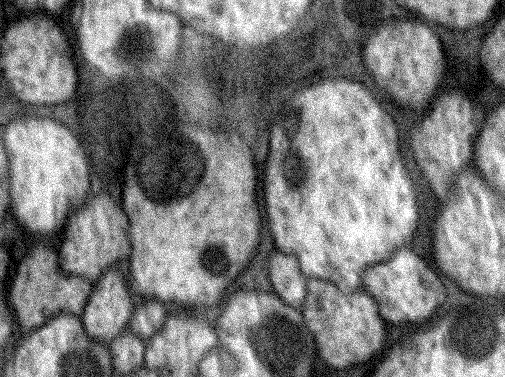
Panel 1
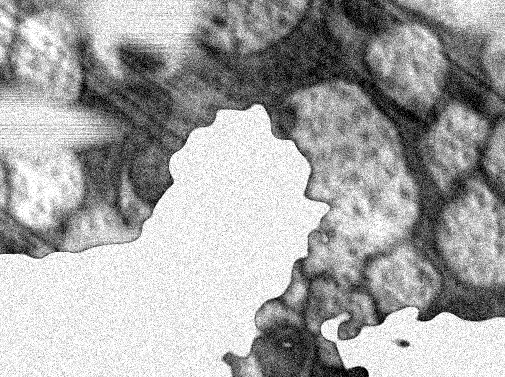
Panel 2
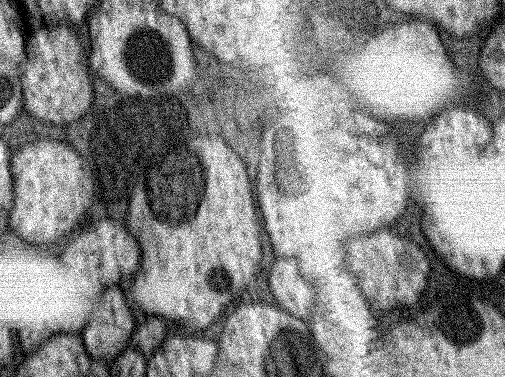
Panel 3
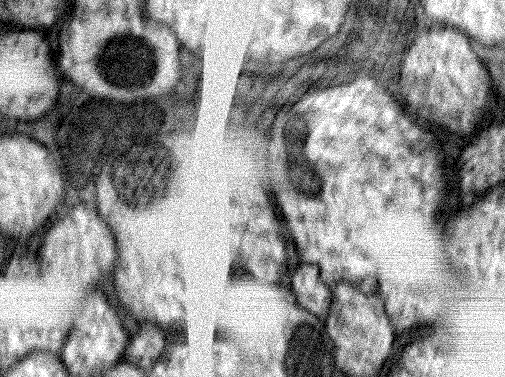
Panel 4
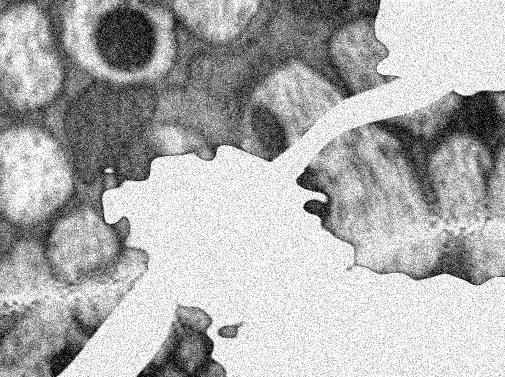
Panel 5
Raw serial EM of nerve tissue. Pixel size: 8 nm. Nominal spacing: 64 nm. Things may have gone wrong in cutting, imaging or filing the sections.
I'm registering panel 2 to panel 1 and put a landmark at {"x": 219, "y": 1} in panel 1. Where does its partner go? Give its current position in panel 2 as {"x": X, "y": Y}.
{"x": 221, "y": 12}

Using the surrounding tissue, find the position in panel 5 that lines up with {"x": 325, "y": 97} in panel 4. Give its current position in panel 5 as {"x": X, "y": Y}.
{"x": 273, "y": 82}

